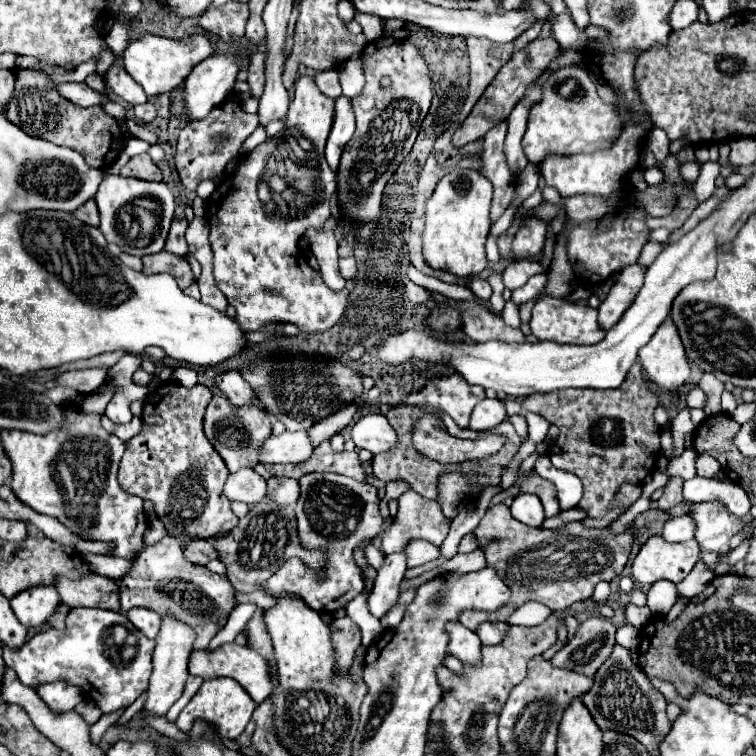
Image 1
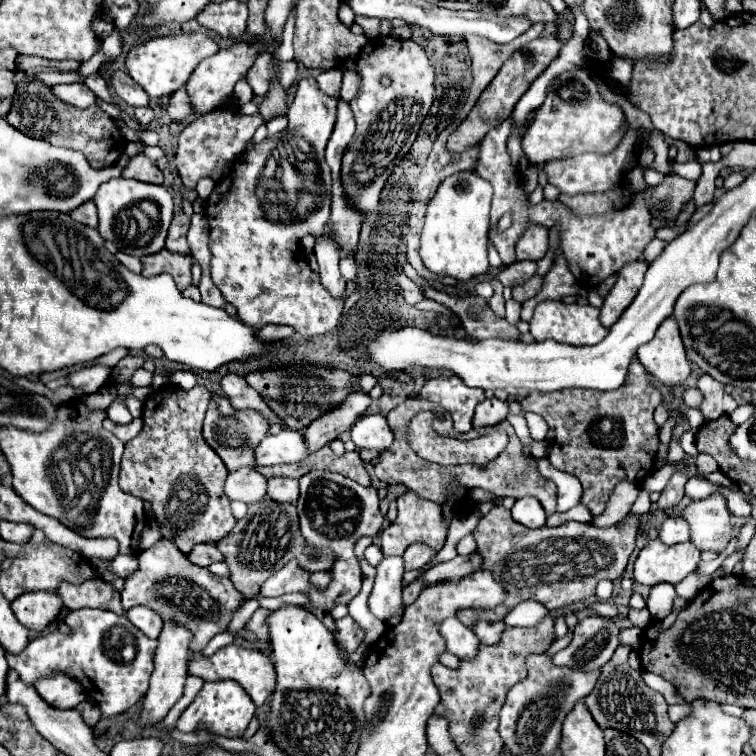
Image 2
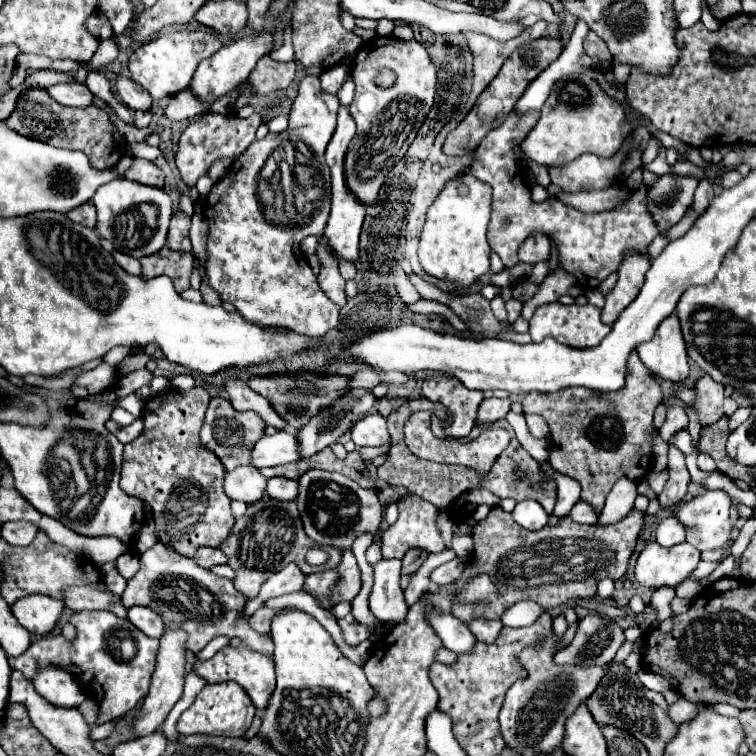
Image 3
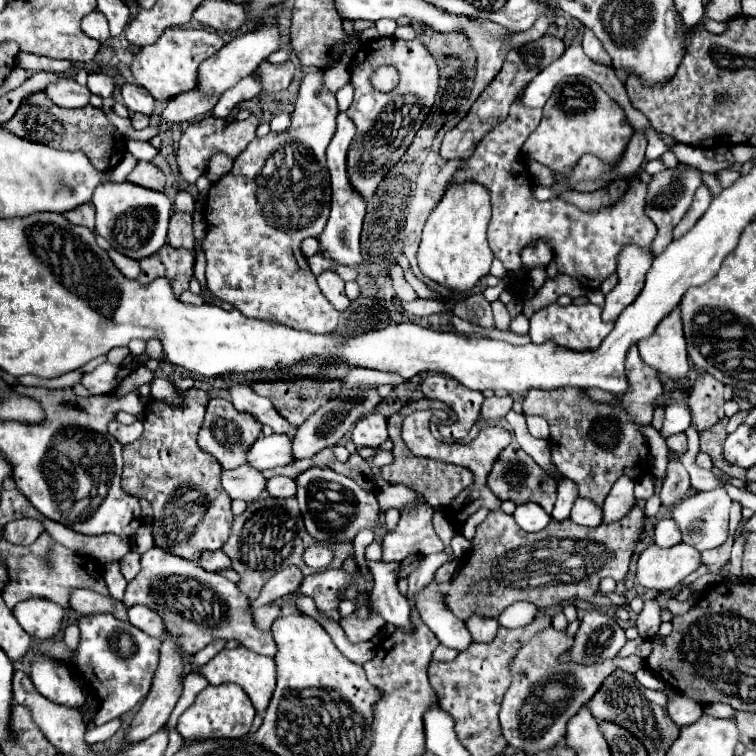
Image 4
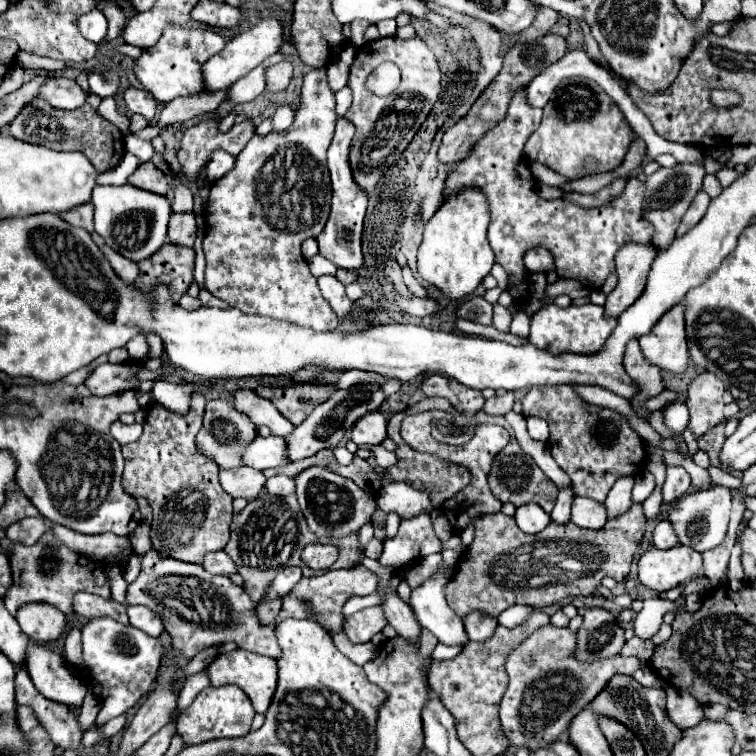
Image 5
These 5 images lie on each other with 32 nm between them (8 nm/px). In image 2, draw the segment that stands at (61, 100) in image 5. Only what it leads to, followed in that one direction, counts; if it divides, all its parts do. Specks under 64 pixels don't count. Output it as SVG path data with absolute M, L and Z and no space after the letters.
M58 84L54 86L56 96L60 96L60 100L64 100L66 104L78 106L78 108L88 108L92 104L96 104L98 96L86 86L86 84Z

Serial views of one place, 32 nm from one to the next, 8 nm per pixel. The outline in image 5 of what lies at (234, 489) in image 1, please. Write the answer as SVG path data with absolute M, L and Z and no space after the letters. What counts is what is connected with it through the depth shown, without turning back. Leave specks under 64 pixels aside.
M234 468L234 470L222 470L220 472L220 484L232 498L244 498L244 500L256 500L260 492L264 490L266 478L260 470L254 468Z

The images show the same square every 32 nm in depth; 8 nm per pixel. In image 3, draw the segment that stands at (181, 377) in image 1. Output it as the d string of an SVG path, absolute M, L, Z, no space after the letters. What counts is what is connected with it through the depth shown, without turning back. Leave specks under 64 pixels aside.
M178 374L178 376L170 378L170 384L174 388L178 388L178 390L190 390L190 388L194 388L194 376L190 376L190 374Z

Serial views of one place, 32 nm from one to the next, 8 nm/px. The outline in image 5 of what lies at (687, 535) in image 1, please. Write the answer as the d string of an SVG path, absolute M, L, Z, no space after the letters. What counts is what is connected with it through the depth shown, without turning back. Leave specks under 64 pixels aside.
M660 520L656 530L654 530L654 538L652 538L656 548L672 548L678 544L678 536L674 532L674 526L670 520Z

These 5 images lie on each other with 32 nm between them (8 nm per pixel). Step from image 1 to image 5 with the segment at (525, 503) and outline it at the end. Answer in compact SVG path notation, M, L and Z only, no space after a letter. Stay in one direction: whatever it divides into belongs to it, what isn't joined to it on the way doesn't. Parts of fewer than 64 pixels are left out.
M538 504L518 506L514 518L516 518L520 530L524 530L528 534L536 534L536 532L544 530L550 524L550 516Z

